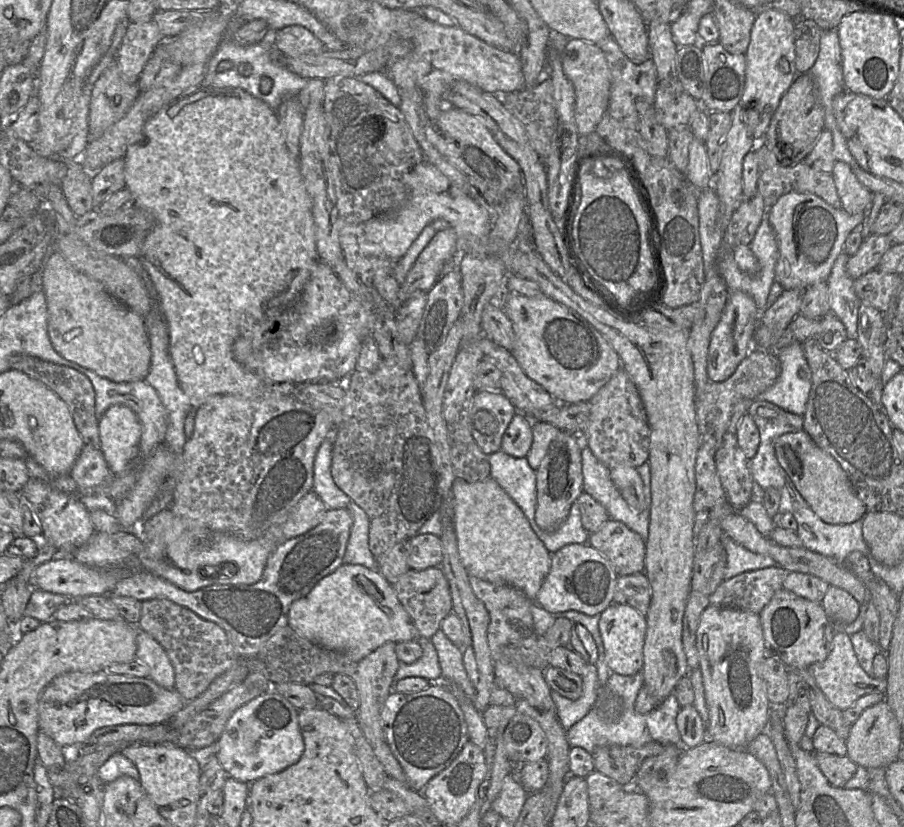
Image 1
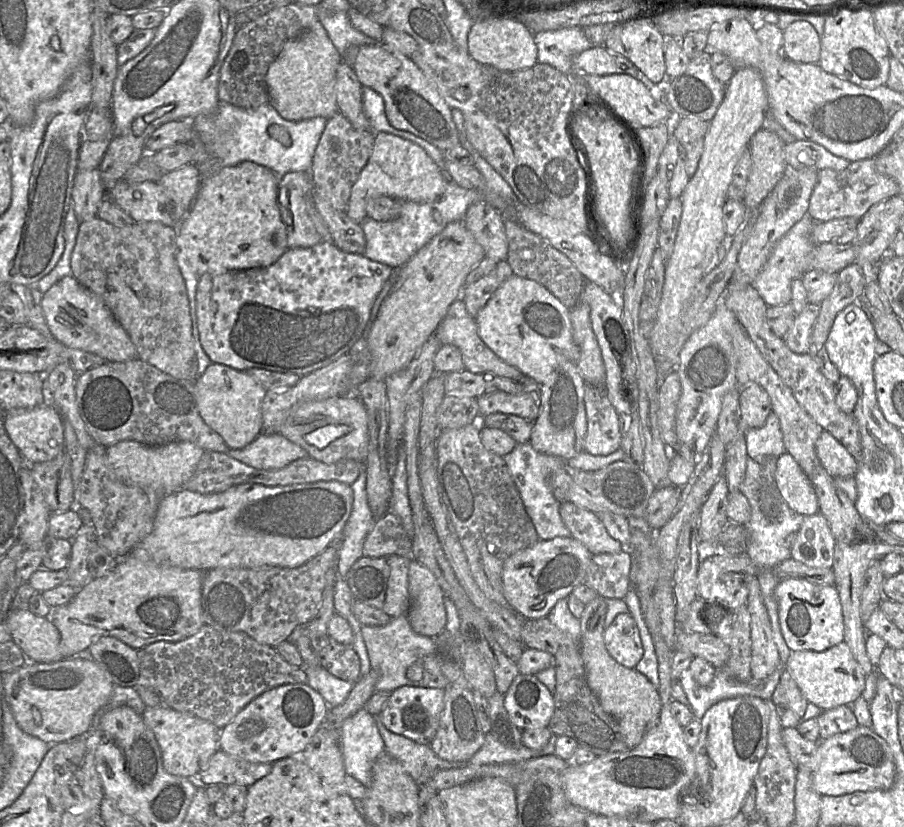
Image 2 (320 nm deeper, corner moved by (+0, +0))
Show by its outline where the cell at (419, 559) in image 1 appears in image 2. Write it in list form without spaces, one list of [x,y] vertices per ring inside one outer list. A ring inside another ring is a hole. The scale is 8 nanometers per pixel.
[[[388,511],[376,519],[365,538],[363,555],[383,557],[388,555],[410,556],[412,539],[403,528],[399,518]]]

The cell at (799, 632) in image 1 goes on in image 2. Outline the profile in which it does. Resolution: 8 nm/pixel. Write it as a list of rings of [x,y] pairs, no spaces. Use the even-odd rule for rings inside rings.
[[[781,579],[775,588],[781,633],[792,652],[824,652],[844,642],[844,618],[837,588],[804,579]]]

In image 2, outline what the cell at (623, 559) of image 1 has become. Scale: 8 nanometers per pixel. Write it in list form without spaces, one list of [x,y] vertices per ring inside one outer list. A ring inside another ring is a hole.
[[[571,501],[560,503],[559,514],[572,538],[581,542],[592,555],[616,554],[622,550],[621,543],[609,535],[598,514]]]

